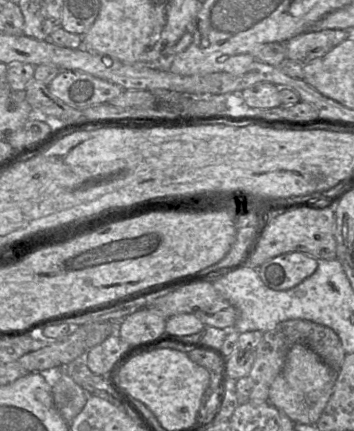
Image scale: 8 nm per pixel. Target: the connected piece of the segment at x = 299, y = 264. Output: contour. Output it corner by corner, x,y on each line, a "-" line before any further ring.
292,252
268,260
257,271
269,288
286,291
312,276
317,268
318,260
314,257
301,252

